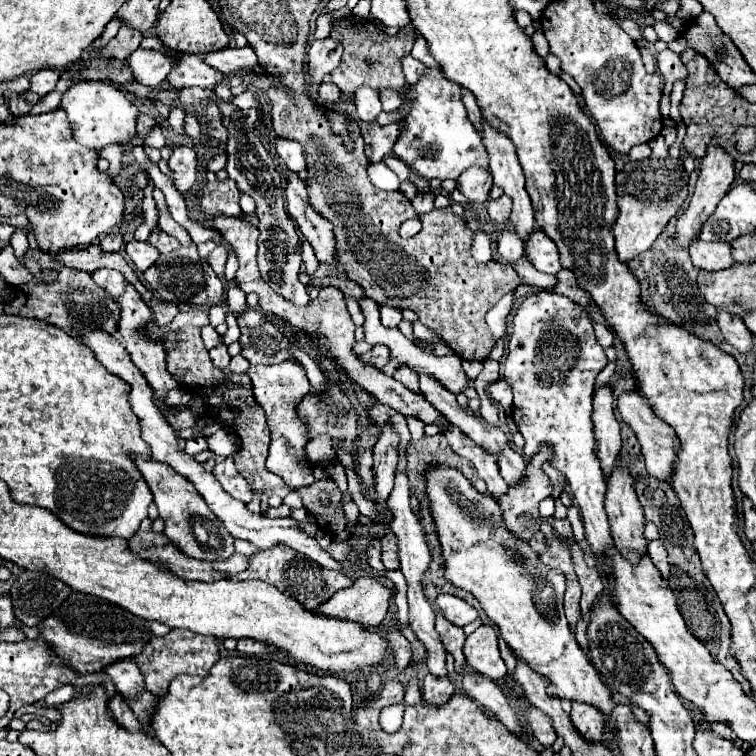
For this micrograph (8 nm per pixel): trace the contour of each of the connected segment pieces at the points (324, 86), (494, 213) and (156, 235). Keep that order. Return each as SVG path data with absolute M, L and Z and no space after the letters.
M322 82L322 84L318 86L318 96L320 96L322 102L326 102L326 104L336 104L336 102L340 102L340 90L338 90L338 86L332 84L332 82Z
M500 196L498 200L490 200L488 202L488 216L492 218L492 222L496 224L506 224L512 212L512 200L510 196Z
M154 228L154 230L152 230L148 242L150 242L154 248L158 248L162 254L170 254L170 252L174 252L174 250L180 248L180 242L178 242L174 236L162 232L160 228Z

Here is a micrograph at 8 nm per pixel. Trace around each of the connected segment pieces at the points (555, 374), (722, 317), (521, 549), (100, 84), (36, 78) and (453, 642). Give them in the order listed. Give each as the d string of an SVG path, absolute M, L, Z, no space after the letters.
M538 290L518 304L512 316L504 368L504 380L514 392L512 418L526 440L526 456L532 456L540 442L554 444L556 452L552 466L566 476L580 508L586 538L592 544L592 552L600 558L612 544L612 538L604 512L606 480L594 452L596 440L590 416L594 382L606 362L608 358L594 336L592 320L582 306L564 294L554 290Z
M718 312L718 326L724 334L724 338L740 352L750 352L752 350L752 332L744 326L742 318L732 316L728 312Z
M434 468L426 480L426 492L446 560L446 580L474 594L488 618L498 626L510 650L526 660L532 670L552 680L548 688L552 696L594 704L608 716L614 708L610 690L578 646L564 616L562 572L542 564L538 552L510 534L502 524L494 498L476 492L462 472Z
M88 80L88 82L72 84L62 94L60 106L68 114L76 140L96 152L100 152L100 148L104 148L106 144L112 144L112 142L120 142L122 146L128 146L136 132L138 108L124 96L122 90L118 90L108 80Z
M46 68L46 70L38 70L32 74L32 86L30 90L36 92L38 96L46 96L48 92L52 92L56 88L56 82L60 78L60 72L54 68Z
M438 610L438 612L436 612L436 632L438 632L440 638L442 638L446 652L450 652L450 654L456 658L456 672L460 674L462 666L466 664L464 654L462 654L462 646L464 646L464 640L466 640L464 630L462 630L460 626L450 624L450 622L442 616L442 612Z

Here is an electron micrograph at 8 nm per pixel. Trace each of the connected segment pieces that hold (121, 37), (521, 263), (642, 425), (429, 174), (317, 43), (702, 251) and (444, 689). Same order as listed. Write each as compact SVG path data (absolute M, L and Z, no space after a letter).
M126 24L118 30L118 34L108 42L108 46L104 48L106 54L104 58L126 58L130 56L130 52L134 52L134 48L140 46L142 42L142 34L140 32L134 32L134 28L126 28Z
M525 257L512 265L525 285L535 288L550 288L556 284L555 275L537 271Z
M624 392L618 398L618 410L622 414L622 420L626 424L630 424L632 430L636 432L636 438L642 446L642 454L646 460L646 470L650 472L650 476L654 476L658 480L660 478L668 480L674 474L674 462L676 462L678 452L680 452L680 440L676 436L676 432L664 420L654 416L652 408L648 406L648 402L644 400L644 396L640 392Z
M426 70L416 86L404 88L408 96L414 98L412 110L406 114L404 130L394 144L394 154L412 166L424 178L452 178L456 180L460 172L470 166L488 168L486 148L480 140L476 126L468 120L466 108L460 100L460 86L446 80L440 70Z
M332 38L314 40L308 50L308 74L310 84L320 84L324 74L330 74L334 68L338 68L342 56L342 44L338 44Z
M696 240L696 244L690 246L690 256L692 256L692 262L700 270L708 270L708 272L724 270L724 268L730 268L732 264L736 264L732 260L732 246L728 242Z
M430 674L424 678L422 696L424 696L426 704L430 704L430 706L446 704L446 700L452 696L452 692L454 692L454 684L450 678L434 678Z

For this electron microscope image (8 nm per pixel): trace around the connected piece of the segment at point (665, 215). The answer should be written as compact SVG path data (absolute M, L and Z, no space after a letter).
M670 156L662 160L644 158L638 162L628 162L616 174L616 194L620 210L616 220L616 252L620 262L630 262L654 244L668 220L684 206L688 196L688 174L682 160L674 160Z

